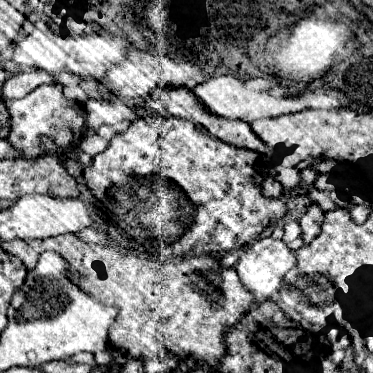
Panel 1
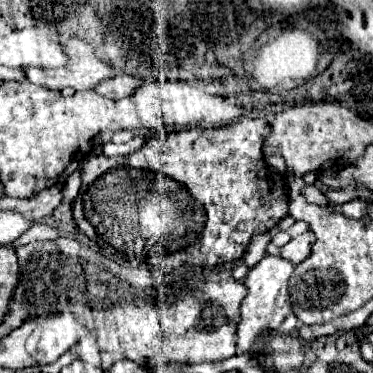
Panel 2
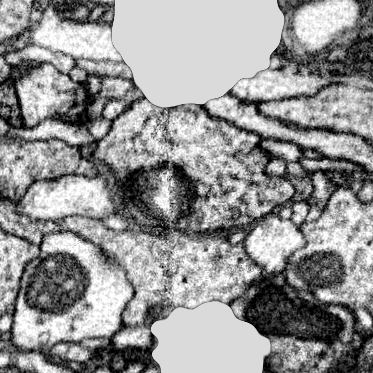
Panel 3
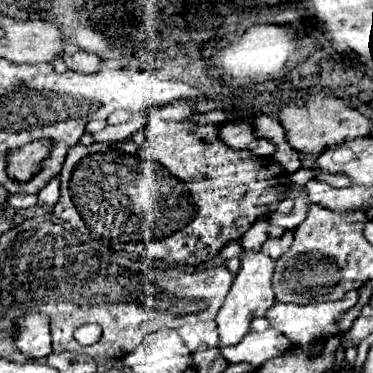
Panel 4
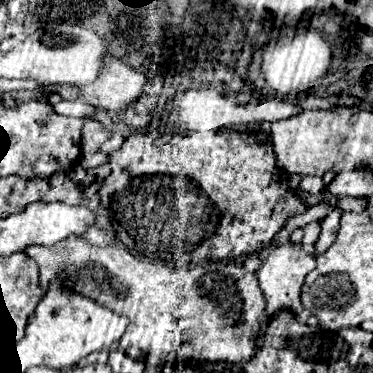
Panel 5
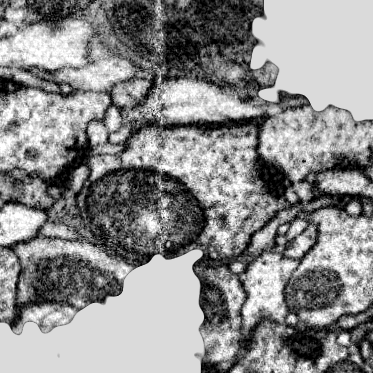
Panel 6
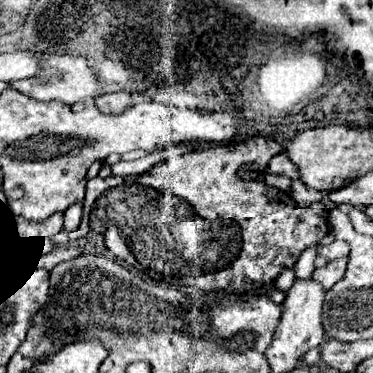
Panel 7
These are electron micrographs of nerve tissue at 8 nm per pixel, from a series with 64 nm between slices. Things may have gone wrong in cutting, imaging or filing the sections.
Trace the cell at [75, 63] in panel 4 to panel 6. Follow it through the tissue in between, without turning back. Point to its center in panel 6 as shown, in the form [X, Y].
[131, 95]

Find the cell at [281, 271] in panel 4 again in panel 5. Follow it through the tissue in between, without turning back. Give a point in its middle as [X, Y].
[364, 276]

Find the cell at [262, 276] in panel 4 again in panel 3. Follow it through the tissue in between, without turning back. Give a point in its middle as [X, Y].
[271, 240]

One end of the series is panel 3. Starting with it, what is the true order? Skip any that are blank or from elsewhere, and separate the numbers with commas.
3, 1, 5, 6, 2, 7, 4

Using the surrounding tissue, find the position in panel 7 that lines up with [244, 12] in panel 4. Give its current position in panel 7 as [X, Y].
[262, 46]

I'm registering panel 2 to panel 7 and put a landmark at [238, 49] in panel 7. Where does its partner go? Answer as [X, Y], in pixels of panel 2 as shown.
[228, 30]

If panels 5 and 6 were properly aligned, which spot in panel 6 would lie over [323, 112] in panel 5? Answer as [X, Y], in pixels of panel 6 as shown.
[305, 110]

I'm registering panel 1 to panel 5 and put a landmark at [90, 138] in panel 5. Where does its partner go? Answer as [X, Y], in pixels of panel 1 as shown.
[96, 125]

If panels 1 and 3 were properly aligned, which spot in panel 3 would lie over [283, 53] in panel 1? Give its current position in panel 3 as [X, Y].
[288, 32]

